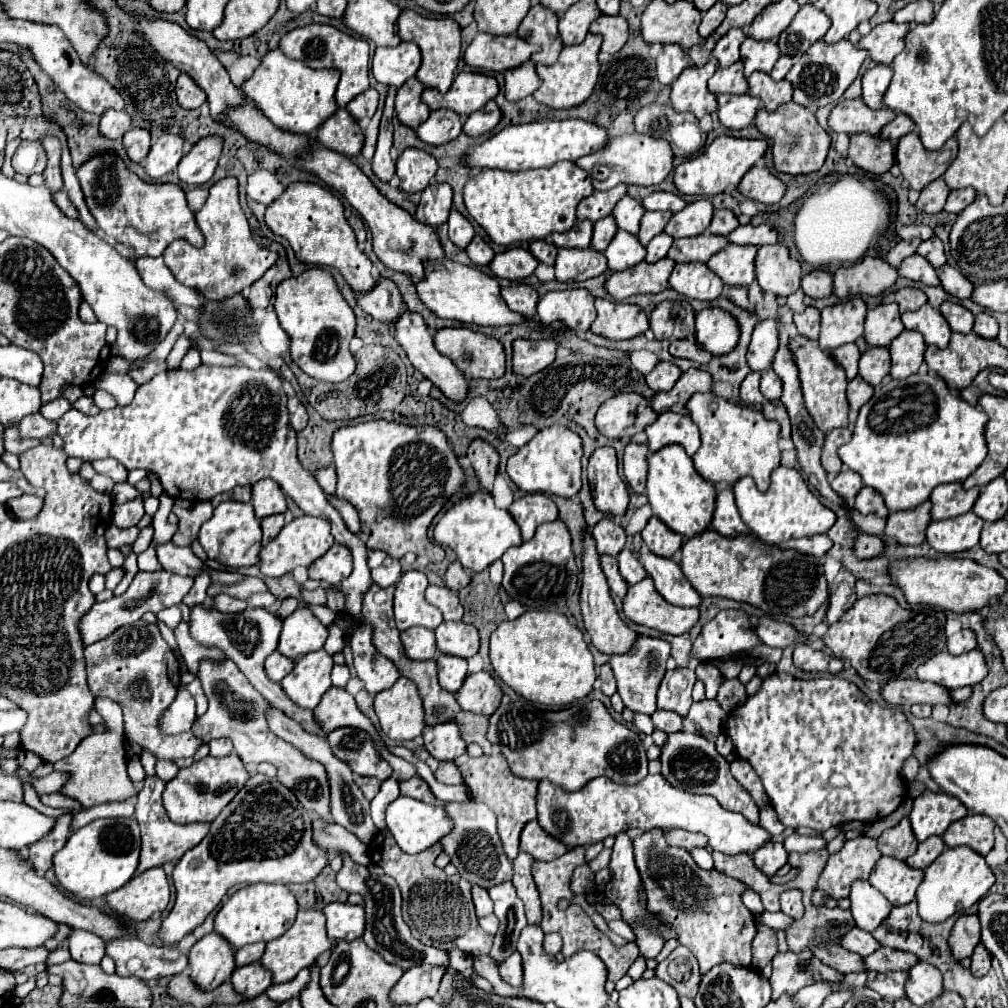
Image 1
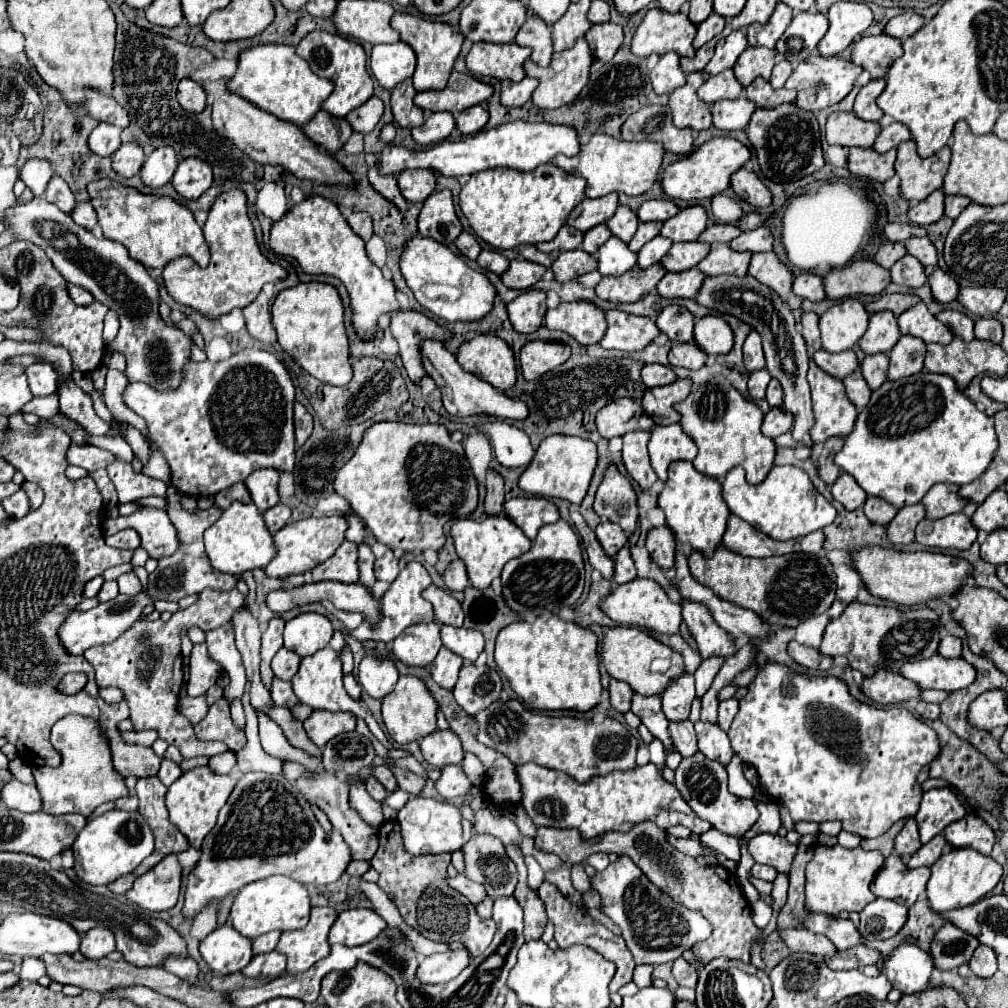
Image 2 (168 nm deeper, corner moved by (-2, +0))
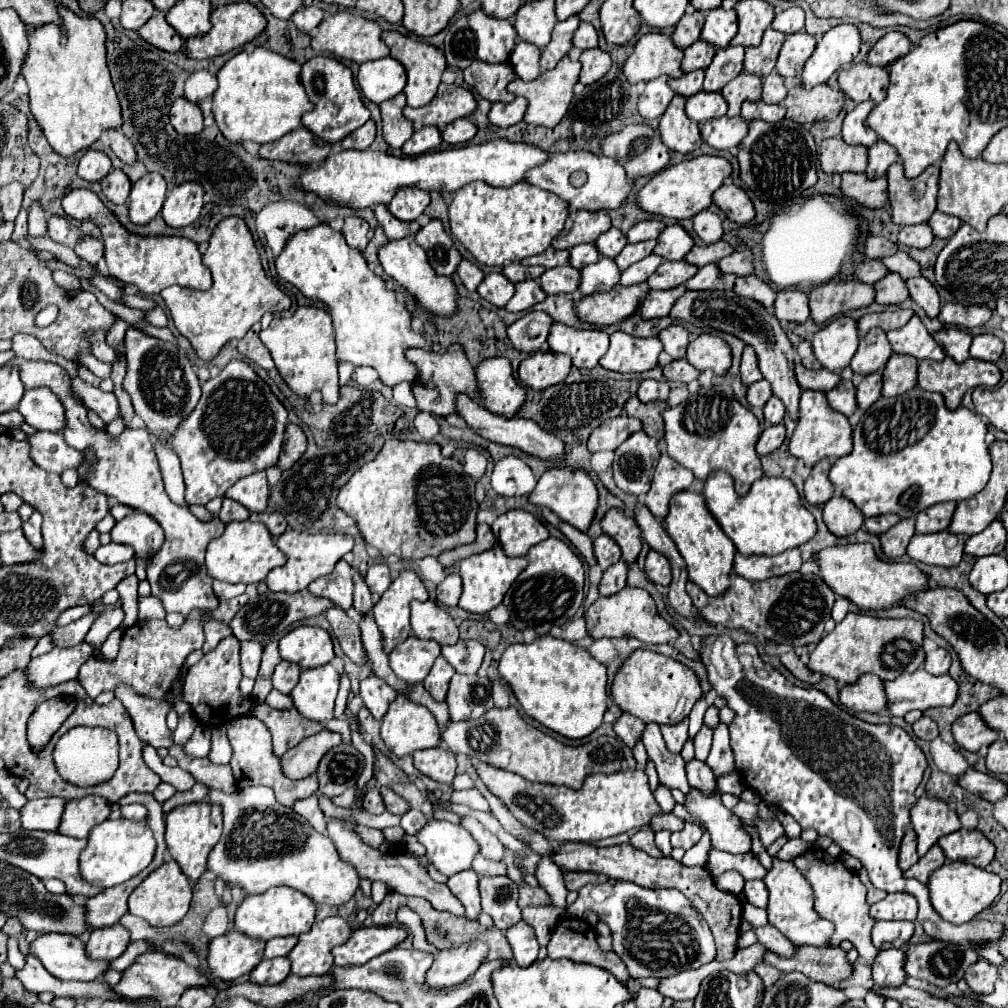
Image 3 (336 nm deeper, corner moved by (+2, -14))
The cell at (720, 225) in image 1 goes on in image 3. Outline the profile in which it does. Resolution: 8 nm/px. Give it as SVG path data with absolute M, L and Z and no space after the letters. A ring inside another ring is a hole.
M718 240L714 244L706 244L706 246L694 246L688 254L686 254L686 262L688 264L694 264L698 268L706 266L706 264L712 264L712 262L718 262L722 260L724 256L732 254L734 248L730 244L726 244L724 240Z

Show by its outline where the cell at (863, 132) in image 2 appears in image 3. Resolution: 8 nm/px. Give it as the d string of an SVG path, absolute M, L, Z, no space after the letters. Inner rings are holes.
M826 138L820 144L820 168L828 174L844 174L844 172L864 172L866 170L866 154L864 146L848 146L842 138Z

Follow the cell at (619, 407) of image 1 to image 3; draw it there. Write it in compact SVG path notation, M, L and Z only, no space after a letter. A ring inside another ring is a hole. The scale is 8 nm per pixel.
M618 416L612 420L606 420L592 436L588 438L588 450L598 452L598 450L616 450L632 432L642 430L642 422L638 418L630 416Z

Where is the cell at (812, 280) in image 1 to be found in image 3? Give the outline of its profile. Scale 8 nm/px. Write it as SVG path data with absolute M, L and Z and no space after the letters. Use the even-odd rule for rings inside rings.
M800 290L778 292L778 298L774 302L774 316L780 322L796 322L796 324L806 322L810 318L808 296Z

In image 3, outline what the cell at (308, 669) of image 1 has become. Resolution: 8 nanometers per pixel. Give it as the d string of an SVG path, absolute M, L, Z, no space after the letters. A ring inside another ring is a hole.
M324 664L320 668L304 670L300 674L300 682L290 692L296 710L316 722L326 722L334 718L334 700L338 694L340 674L332 664Z

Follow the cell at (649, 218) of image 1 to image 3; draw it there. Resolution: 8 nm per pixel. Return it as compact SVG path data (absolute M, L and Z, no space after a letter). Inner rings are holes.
M646 240L646 242L638 242L638 244L626 244L622 248L622 252L618 254L618 258L614 258L614 262L618 262L620 270L626 270L630 264L646 258L648 254L652 254L656 246L656 240Z

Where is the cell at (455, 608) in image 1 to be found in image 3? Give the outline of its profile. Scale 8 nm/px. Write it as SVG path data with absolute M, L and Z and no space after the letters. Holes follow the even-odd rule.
M418 602L412 604L412 634L424 640L436 640L440 646L456 644L458 642L458 626L454 624L452 616L442 610L436 602Z

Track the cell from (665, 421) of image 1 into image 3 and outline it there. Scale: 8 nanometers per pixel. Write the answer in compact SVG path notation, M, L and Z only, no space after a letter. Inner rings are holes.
M662 454L660 464L656 468L656 476L652 480L652 488L646 494L644 502L648 504L648 508L656 518L666 518L672 496L676 492L688 490L692 480L694 480L694 474L688 468L680 466L676 460Z

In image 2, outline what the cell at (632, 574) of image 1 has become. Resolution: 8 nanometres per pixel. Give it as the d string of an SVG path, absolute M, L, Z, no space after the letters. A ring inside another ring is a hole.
M622 548L618 554L616 554L616 568L614 568L614 580L618 584L626 584L628 580L634 580L638 578L638 570L634 566L634 560L630 556L630 550L628 548Z

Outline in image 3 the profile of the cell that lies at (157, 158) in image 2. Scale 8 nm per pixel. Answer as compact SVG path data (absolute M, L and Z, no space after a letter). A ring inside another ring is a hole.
M150 172L142 176L130 192L130 204L128 204L128 216L130 222L142 226L148 224L162 208L166 194L166 182L158 172Z

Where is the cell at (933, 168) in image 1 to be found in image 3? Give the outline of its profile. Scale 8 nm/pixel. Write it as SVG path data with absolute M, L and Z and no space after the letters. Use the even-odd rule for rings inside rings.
M900 162L888 168L888 202L892 206L894 224L924 224L932 216L932 212L936 210L938 176L938 166L928 166L918 178L912 180L904 176Z

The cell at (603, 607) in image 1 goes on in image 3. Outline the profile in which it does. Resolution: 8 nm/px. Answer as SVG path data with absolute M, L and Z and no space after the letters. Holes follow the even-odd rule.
M636 650L620 666L610 692L622 712L632 714L646 724L678 724L688 718L692 706L704 696L698 676L688 666L650 650Z

